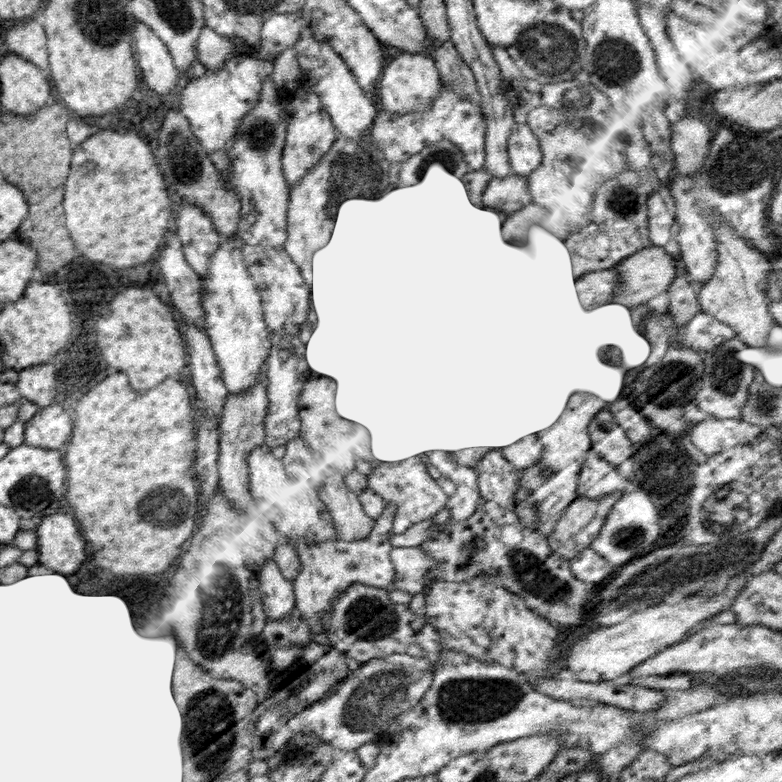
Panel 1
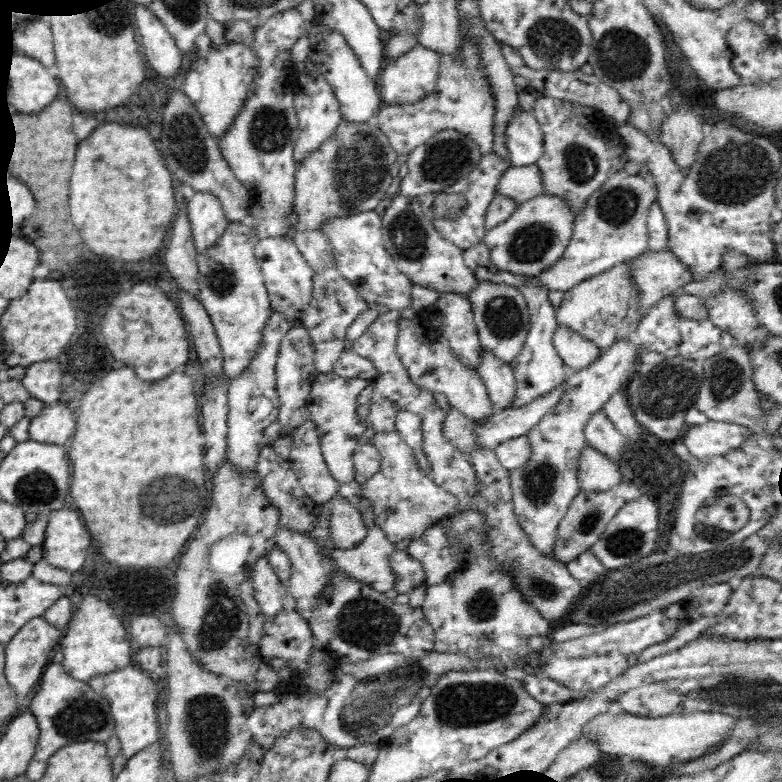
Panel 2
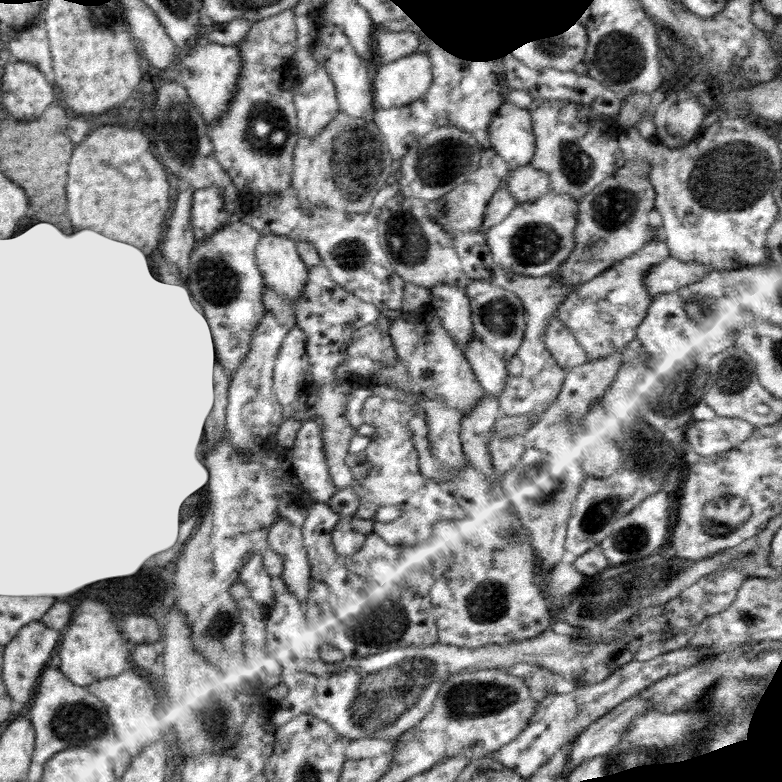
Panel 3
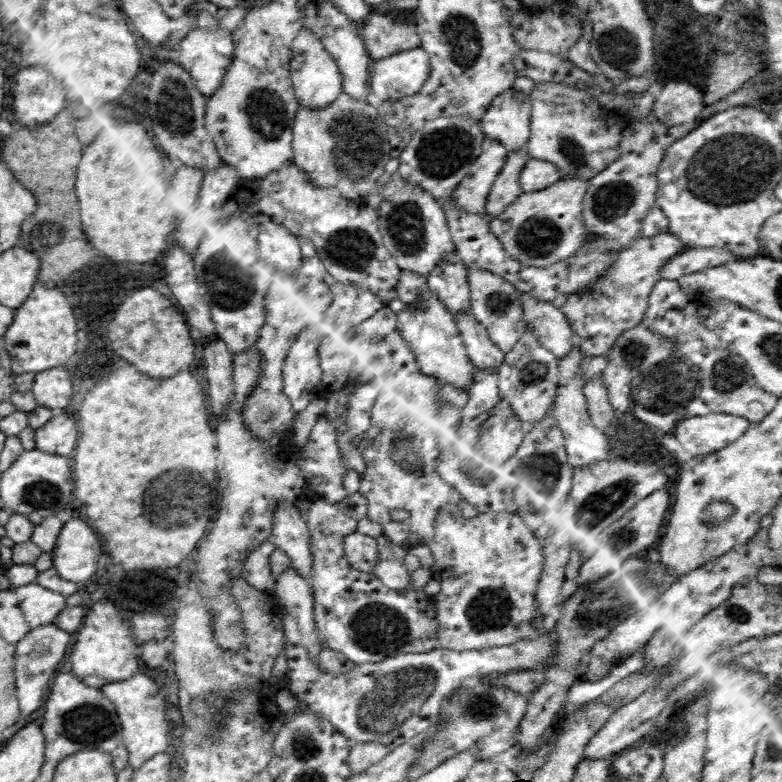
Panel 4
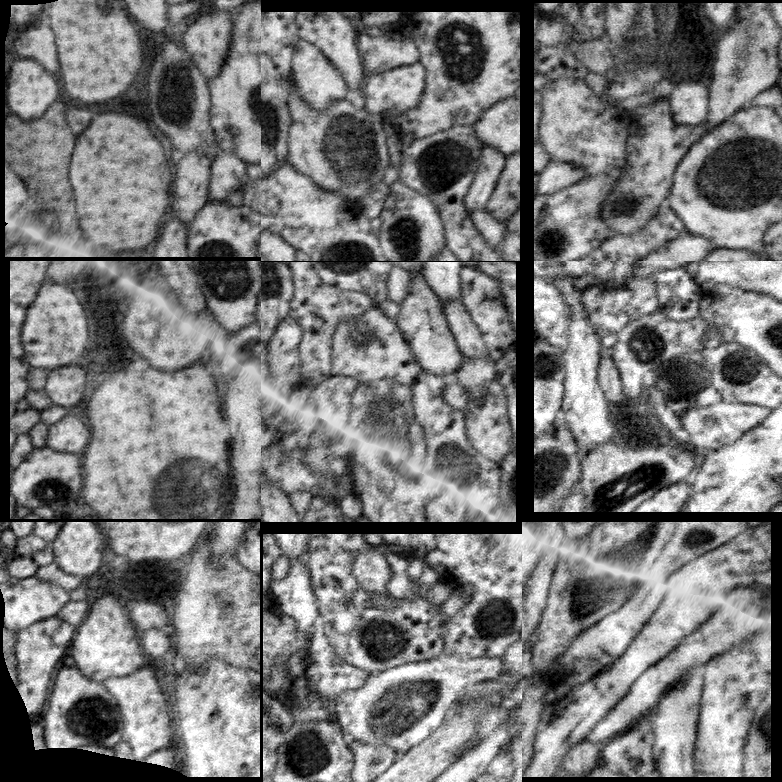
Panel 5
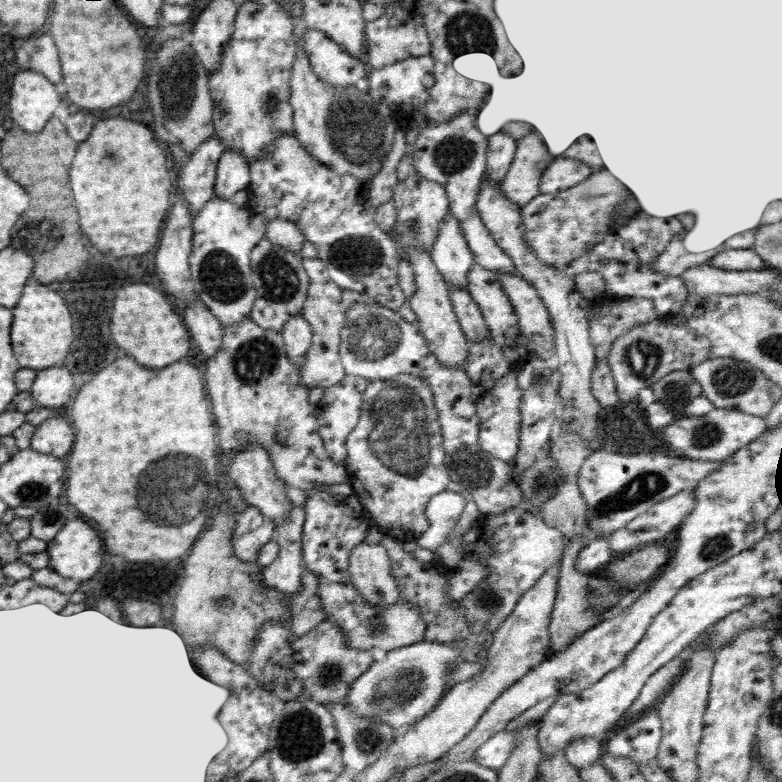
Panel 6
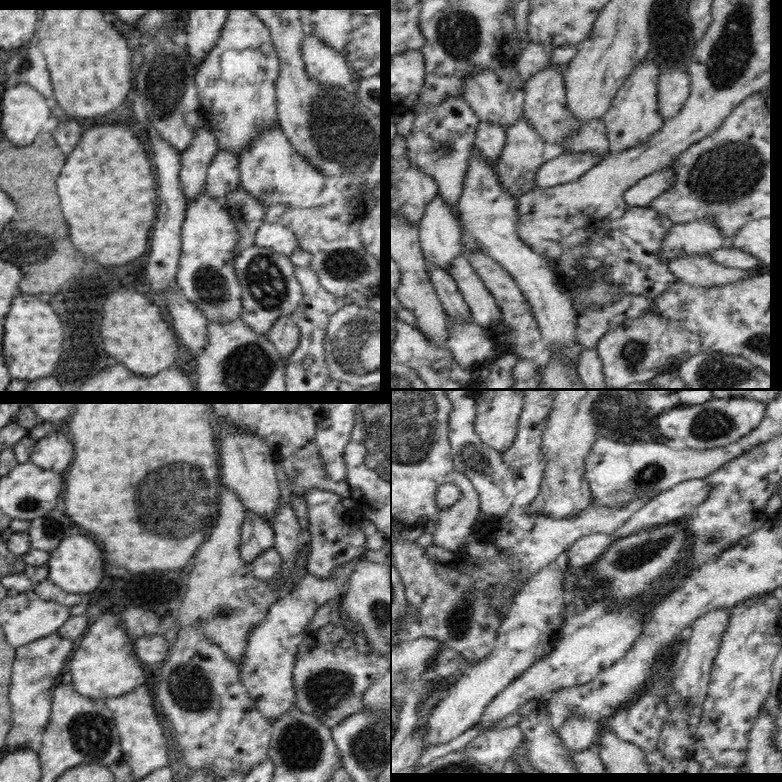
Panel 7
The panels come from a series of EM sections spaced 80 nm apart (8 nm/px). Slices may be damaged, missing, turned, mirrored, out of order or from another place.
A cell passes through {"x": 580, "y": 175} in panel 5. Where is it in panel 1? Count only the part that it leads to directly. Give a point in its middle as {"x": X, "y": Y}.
{"x": 508, "y": 194}

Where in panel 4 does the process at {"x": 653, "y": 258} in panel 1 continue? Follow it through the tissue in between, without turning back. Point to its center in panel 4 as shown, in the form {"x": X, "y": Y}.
{"x": 695, "y": 260}

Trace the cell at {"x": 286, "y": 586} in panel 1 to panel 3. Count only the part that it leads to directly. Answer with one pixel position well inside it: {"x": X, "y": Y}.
{"x": 253, "y": 576}

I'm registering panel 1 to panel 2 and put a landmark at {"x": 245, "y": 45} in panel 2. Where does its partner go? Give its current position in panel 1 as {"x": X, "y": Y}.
{"x": 240, "y": 50}

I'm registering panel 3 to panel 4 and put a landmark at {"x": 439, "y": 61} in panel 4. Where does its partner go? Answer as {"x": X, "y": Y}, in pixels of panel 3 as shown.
{"x": 440, "y": 69}

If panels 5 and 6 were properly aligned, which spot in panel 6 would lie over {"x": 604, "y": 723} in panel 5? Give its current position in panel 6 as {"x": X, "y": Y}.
{"x": 609, "y": 726}

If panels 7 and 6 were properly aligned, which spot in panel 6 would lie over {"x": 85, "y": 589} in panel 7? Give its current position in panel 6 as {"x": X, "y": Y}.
{"x": 86, "y": 577}

